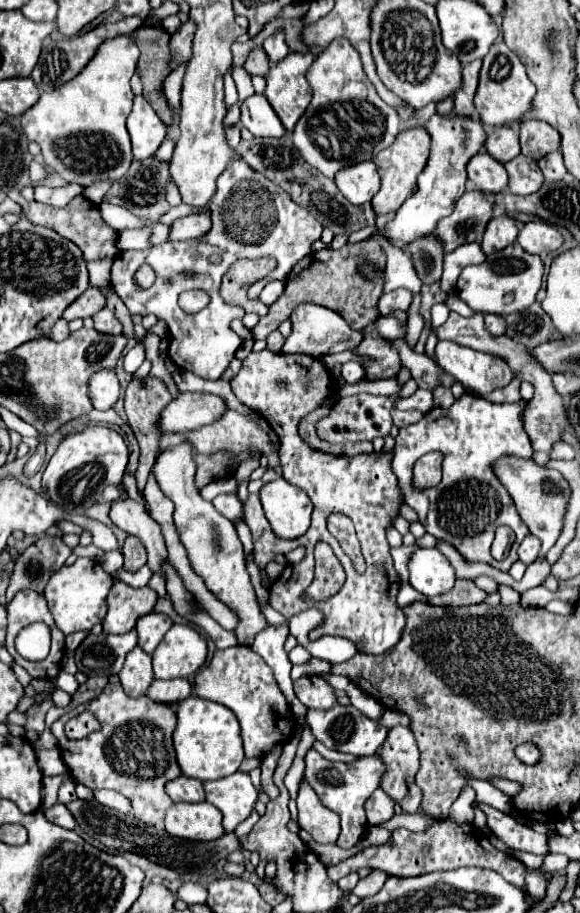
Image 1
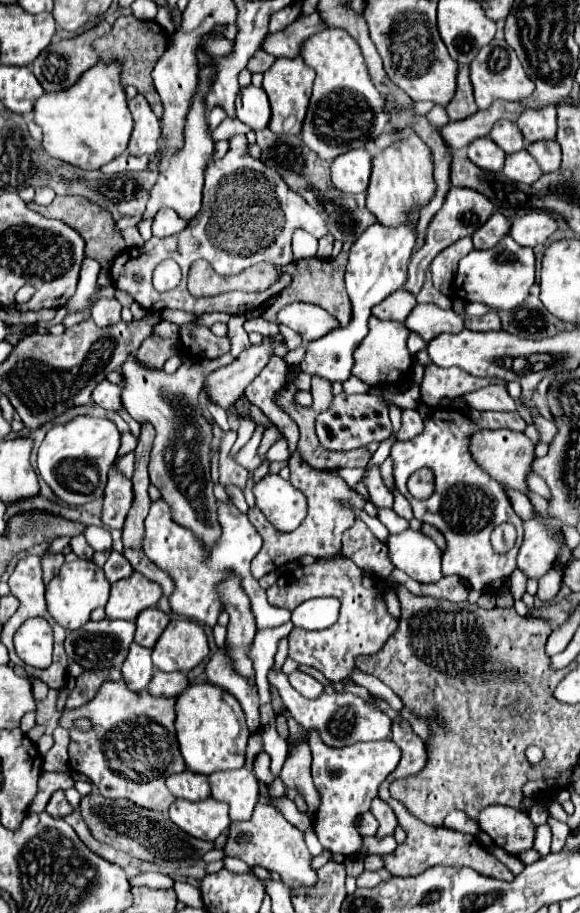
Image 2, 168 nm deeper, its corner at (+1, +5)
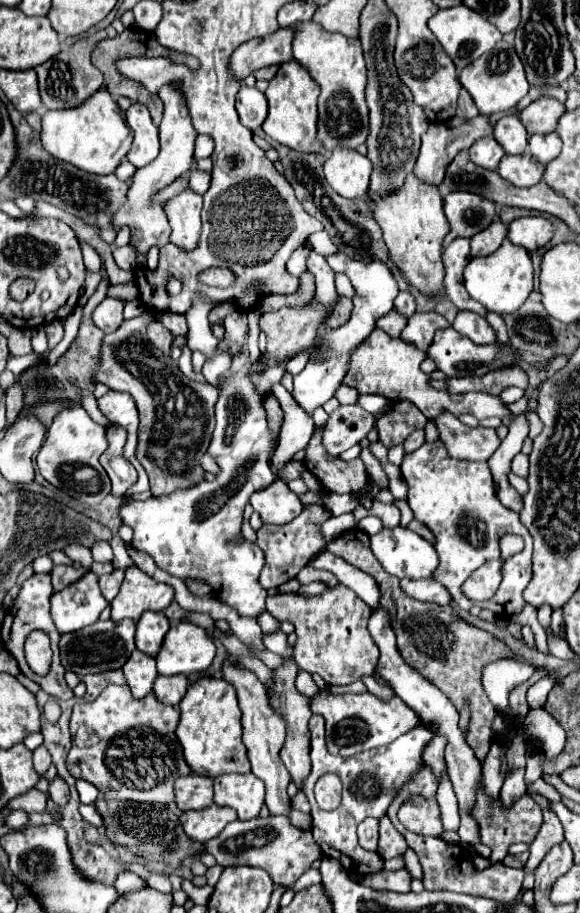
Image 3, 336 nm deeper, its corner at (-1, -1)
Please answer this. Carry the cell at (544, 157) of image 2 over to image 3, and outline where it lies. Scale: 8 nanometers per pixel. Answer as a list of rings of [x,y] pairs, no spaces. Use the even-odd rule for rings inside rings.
[[[552,133],[552,135],[532,135],[528,139],[528,151],[532,153],[532,157],[542,163],[548,165],[552,159],[556,159],[562,151],[562,139]]]

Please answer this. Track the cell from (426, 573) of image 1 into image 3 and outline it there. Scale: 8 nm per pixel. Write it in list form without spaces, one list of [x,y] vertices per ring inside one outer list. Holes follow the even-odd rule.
[[[382,529],[372,539],[372,551],[382,567],[398,579],[434,577],[438,555],[432,543],[410,529]]]

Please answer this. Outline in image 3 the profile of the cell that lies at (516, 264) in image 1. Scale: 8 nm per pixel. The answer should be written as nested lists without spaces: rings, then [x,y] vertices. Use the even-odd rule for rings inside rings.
[[[504,239],[492,255],[470,259],[464,269],[464,287],[468,295],[478,301],[486,311],[506,315],[520,309],[534,287],[534,267],[530,253],[524,251],[524,247],[516,247],[514,243]]]

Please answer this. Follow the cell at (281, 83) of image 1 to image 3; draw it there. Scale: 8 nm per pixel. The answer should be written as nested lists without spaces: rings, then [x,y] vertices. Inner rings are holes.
[[[294,59],[280,65],[276,77],[270,81],[266,89],[270,109],[262,125],[264,133],[282,145],[288,145],[294,151],[308,151],[308,153],[320,151],[322,147],[316,141],[316,99],[318,95],[320,95],[320,87],[310,77],[308,69],[304,69],[304,65],[300,65]]]

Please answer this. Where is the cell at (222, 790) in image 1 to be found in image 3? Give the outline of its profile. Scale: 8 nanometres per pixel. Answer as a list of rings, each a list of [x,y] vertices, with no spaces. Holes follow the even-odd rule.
[[[252,773],[220,775],[214,779],[214,803],[232,807],[240,821],[254,819],[264,803],[264,783]]]

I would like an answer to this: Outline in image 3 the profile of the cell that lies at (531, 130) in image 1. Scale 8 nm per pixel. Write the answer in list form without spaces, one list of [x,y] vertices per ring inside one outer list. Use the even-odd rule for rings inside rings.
[[[538,99],[530,103],[526,109],[522,109],[520,119],[528,131],[528,135],[546,135],[556,131],[558,119],[564,113],[564,105],[558,103],[556,99]]]

